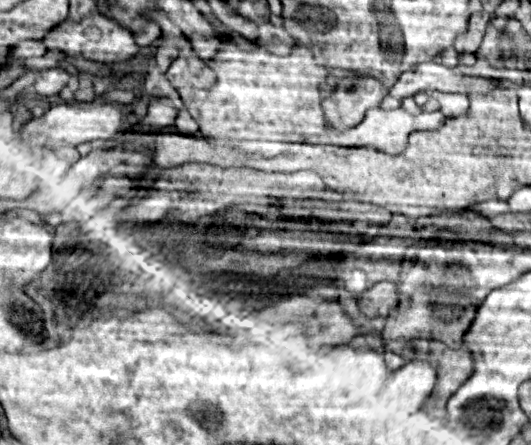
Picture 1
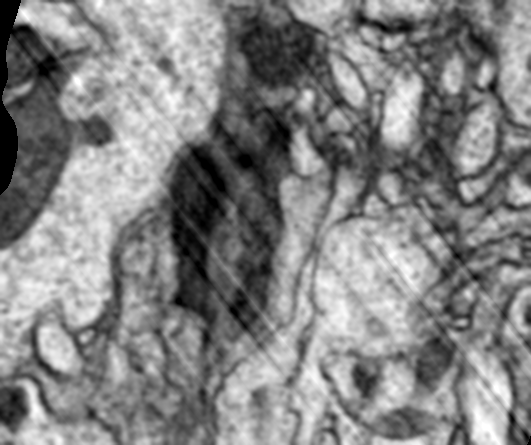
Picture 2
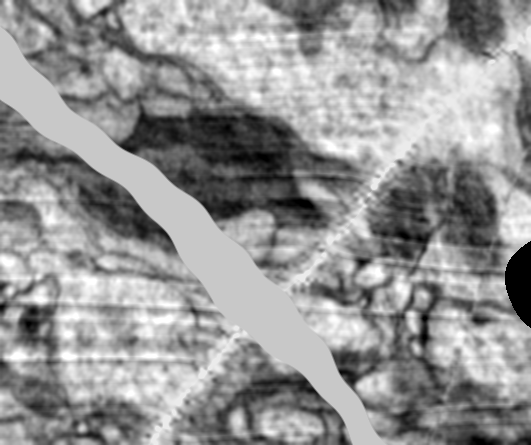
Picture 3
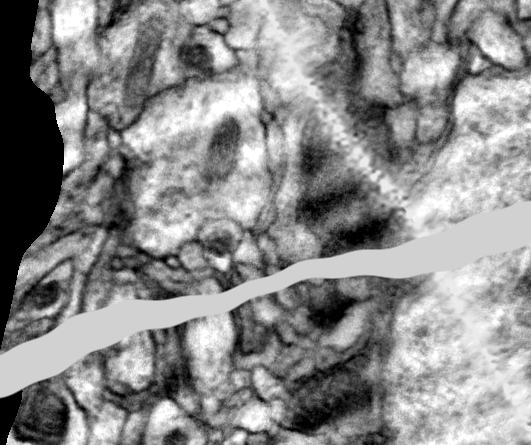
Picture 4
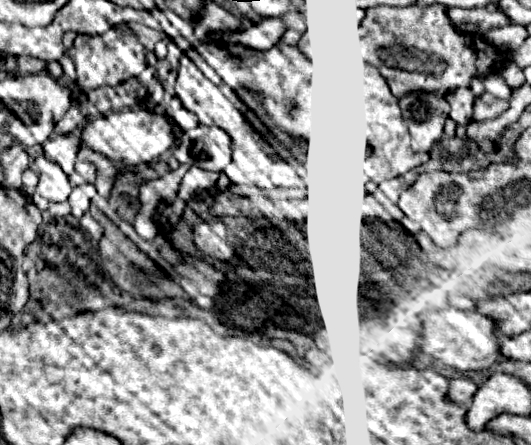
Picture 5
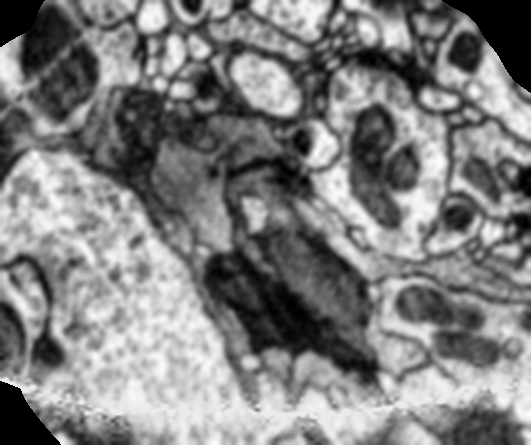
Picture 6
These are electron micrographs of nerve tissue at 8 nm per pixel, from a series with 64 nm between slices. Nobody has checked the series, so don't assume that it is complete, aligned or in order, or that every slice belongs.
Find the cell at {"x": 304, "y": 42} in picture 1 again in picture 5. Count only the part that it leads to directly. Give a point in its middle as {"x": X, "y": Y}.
{"x": 416, "y": 48}

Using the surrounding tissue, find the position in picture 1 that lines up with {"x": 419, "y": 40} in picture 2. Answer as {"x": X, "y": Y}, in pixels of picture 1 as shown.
{"x": 14, "y": 126}

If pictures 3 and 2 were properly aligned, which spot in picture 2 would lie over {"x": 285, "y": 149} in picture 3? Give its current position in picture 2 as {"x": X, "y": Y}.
{"x": 210, "y": 162}

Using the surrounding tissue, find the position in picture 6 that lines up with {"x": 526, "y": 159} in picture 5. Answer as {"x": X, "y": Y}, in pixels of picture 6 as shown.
{"x": 501, "y": 330}

